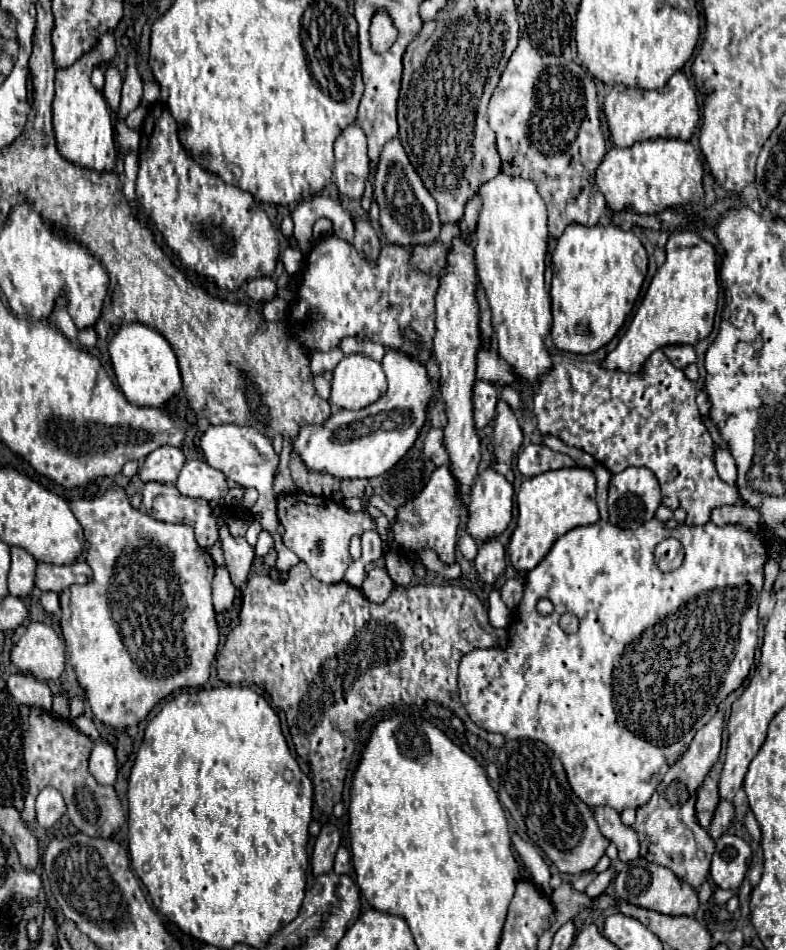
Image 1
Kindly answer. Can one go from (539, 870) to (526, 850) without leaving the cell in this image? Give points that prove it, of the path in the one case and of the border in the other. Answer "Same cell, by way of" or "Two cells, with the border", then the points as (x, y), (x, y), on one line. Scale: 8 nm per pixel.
Same cell, by way of (532, 860)

